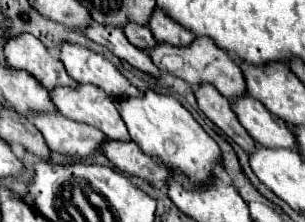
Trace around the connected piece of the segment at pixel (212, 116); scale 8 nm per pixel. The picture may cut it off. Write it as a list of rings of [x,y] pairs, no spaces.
[[[202,85],[198,87],[198,91],[194,91],[196,99],[198,99],[198,107],[202,109],[202,113],[214,123],[218,125],[234,143],[238,143],[248,155],[252,155],[252,151],[256,151],[256,141],[248,135],[248,131],[240,125],[240,121],[236,119],[236,113],[232,111],[230,101],[220,95],[216,91],[216,87],[212,85]]]

